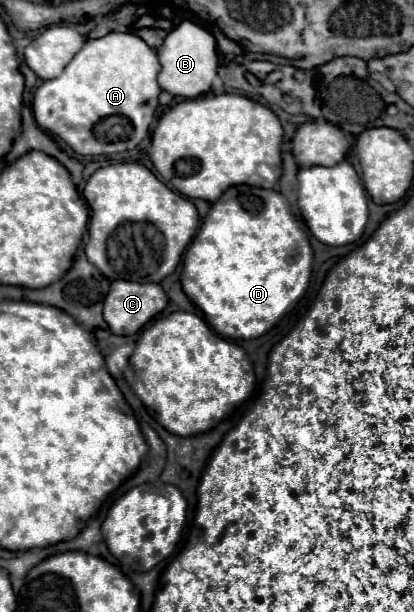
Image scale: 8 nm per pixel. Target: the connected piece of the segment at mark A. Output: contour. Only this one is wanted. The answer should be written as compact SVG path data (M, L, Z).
M109 32L103 38L87 40L83 48L73 56L63 74L55 80L45 80L33 98L33 114L37 124L43 130L57 134L65 140L77 154L93 156L93 154L115 154L133 150L147 134L155 116L155 108L159 106L157 96L161 92L157 84L157 74L161 64L151 46L147 46L135 34L117 34Z

